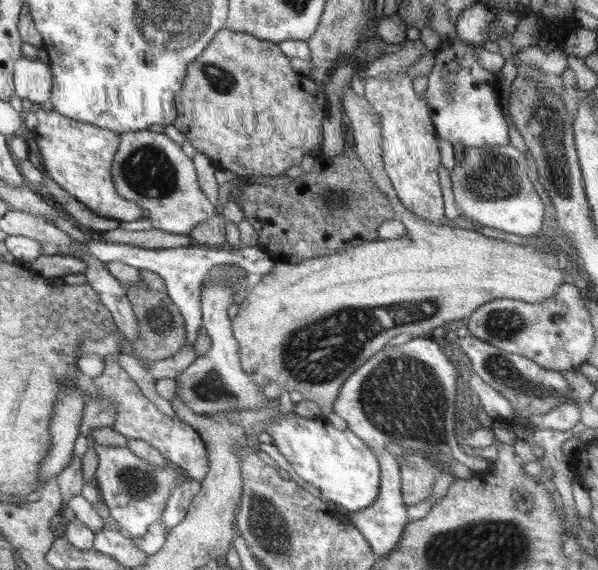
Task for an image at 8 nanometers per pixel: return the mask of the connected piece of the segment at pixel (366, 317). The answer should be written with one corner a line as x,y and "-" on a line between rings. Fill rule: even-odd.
348,88
343,95
342,112
354,137
353,147
360,163
375,185
389,197
396,213
394,218
407,227
406,235
397,240
371,241
349,247
329,257
311,258
294,264
275,262
269,273
253,279
232,320
232,333
241,345
241,367
251,375
255,386
263,389
268,382
278,384
284,391
302,393
307,401
314,401
320,408
331,407
357,367
400,333
409,333
413,338
430,336
434,328
443,327
445,322
466,320
491,300
513,299
531,303
549,300
558,295
563,283
569,280
562,257
555,253
547,254
527,245
492,239
477,231
452,227
449,223
437,225
407,210
385,171
381,125
370,103
-
375,316
382,325
375,325

